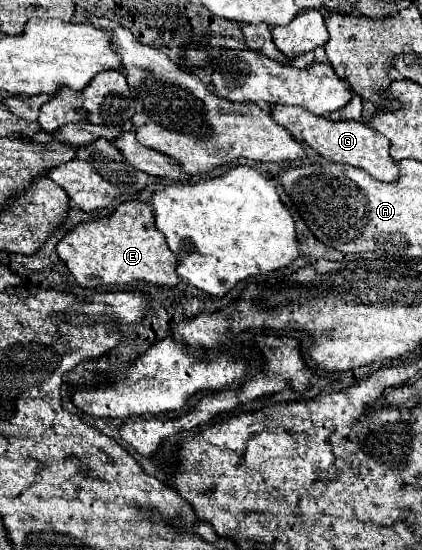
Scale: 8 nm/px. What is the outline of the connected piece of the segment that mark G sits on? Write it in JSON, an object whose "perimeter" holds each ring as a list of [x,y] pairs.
{"perimeter":[[[274,105],[272,107],[272,119],[276,119],[280,125],[284,125],[296,141],[312,147],[322,157],[336,161],[336,163],[348,163],[352,167],[364,169],[368,175],[372,175],[378,181],[396,181],[398,177],[398,165],[392,163],[388,155],[388,139],[372,129],[368,129],[362,121],[330,121],[326,117],[316,117],[300,107],[288,107],[288,105]]]}

